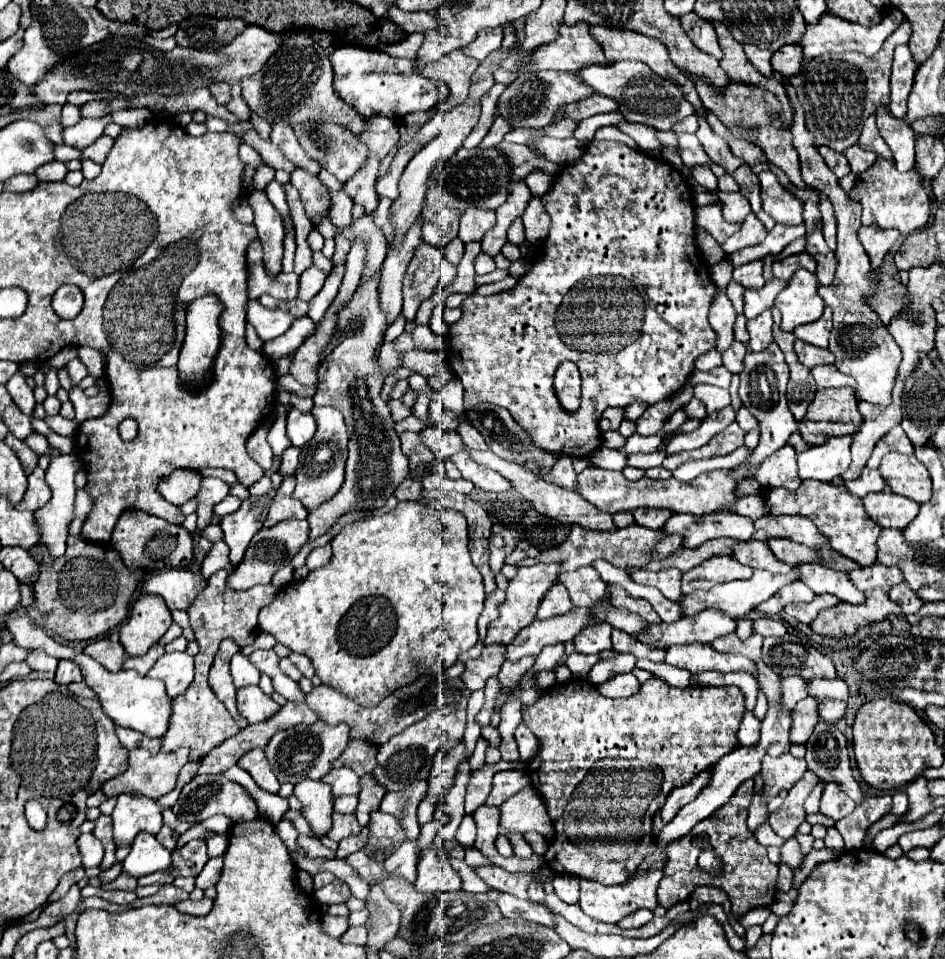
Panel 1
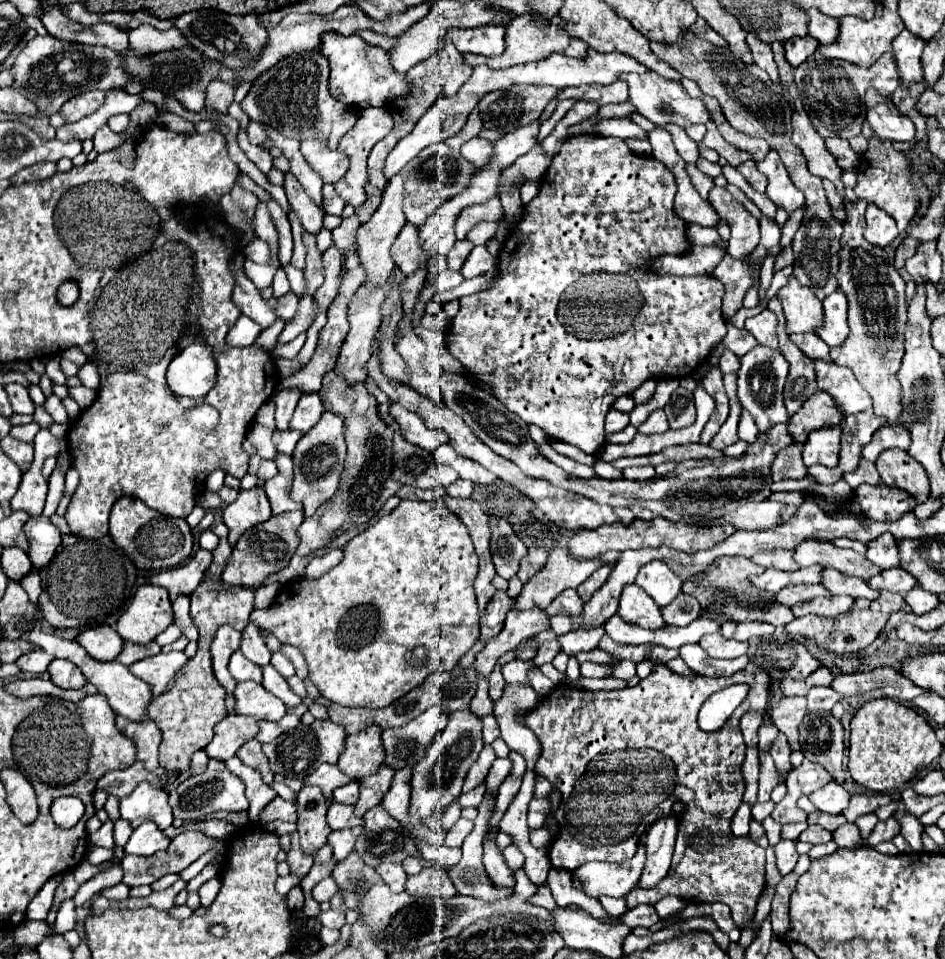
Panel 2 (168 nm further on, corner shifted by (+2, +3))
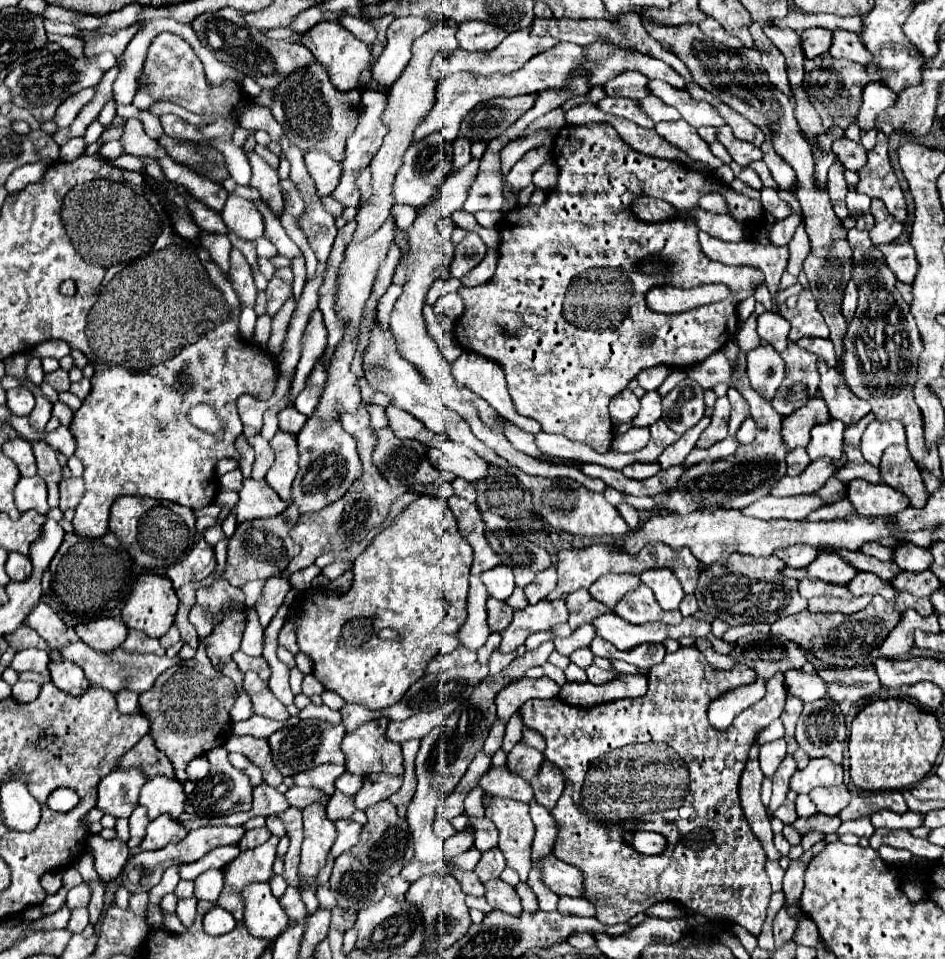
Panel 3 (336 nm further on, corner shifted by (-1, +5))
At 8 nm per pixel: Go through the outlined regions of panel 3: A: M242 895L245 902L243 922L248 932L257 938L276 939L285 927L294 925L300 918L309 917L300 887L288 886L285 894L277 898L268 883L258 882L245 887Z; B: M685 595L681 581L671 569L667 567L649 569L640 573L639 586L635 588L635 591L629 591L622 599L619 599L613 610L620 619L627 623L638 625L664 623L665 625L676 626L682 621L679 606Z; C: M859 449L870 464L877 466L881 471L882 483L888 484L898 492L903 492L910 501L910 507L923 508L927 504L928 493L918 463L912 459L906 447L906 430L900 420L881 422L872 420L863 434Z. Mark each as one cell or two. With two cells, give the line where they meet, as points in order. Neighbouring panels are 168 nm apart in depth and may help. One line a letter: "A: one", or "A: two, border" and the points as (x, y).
A: two, border (279, 898), (279, 903), (286, 913), (289, 925)
B: two, border (640, 583), (644, 583), (649, 588), (655, 601), (664, 610), (678, 609)
C: two, border (905, 445), (889, 445), (881, 454), (879, 466)

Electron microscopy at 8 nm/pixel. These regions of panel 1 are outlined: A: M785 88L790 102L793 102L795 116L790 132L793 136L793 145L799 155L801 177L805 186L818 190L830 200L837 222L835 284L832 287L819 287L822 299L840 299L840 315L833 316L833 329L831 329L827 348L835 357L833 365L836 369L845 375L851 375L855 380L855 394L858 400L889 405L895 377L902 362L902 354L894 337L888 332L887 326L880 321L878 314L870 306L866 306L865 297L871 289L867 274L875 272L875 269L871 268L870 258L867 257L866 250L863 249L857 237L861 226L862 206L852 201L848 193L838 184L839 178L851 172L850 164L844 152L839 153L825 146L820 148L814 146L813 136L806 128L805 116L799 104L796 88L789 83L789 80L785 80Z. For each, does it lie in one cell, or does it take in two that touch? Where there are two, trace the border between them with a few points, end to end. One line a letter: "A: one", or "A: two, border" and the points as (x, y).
A: two, border (819, 148), (818, 152), (825, 164), (838, 178)

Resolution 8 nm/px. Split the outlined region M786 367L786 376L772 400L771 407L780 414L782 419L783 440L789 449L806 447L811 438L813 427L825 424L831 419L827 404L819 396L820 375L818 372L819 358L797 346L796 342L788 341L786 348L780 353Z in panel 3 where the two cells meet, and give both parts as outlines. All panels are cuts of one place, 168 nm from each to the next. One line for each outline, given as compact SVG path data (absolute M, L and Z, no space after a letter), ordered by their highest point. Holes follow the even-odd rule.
M788 341L780 356L784 360L786 376L770 404L784 418L819 396L819 358L793 341Z
M818 396L809 400L805 406L782 419L783 440L789 449L806 447L813 427L825 424L831 419L827 404Z

